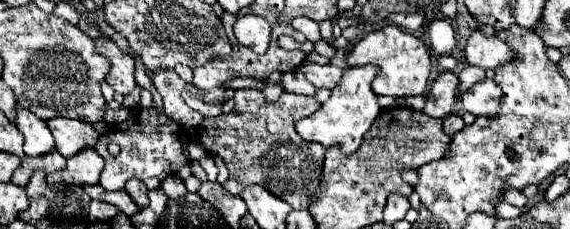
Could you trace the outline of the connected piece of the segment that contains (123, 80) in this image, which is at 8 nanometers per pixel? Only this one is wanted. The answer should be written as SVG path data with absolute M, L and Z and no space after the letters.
M84 17L80 19L80 25L78 25L78 27L80 27L82 31L86 31L86 33L96 41L98 53L102 53L102 55L106 55L106 57L110 59L112 69L110 69L110 73L106 75L106 83L108 83L116 93L120 93L120 95L130 93L130 91L136 87L136 81L134 81L134 61L132 61L132 57L126 55L126 53L122 53L112 41L106 41L106 39L98 37L100 31L94 29L94 27L90 27Z

